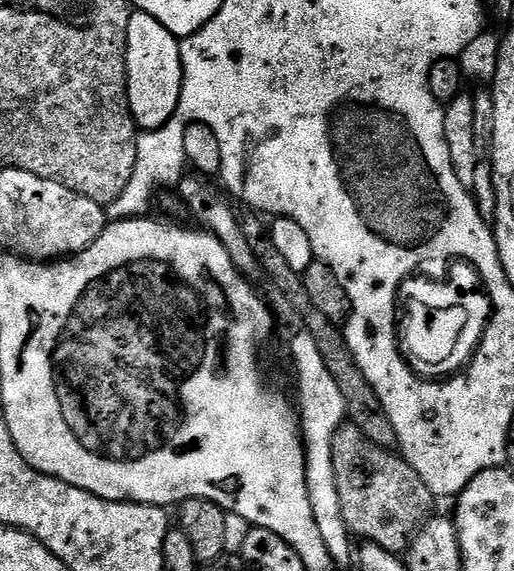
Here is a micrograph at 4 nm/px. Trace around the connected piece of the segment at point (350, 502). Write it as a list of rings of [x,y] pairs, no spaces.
[[[349,422],[342,423],[332,438],[336,490],[339,491],[340,510],[347,533],[354,538],[359,536],[359,541],[378,544],[388,552],[402,554],[431,515],[430,507],[436,503],[436,497],[428,490],[428,486],[424,486],[420,474],[416,474],[413,466],[401,455],[393,456],[394,454],[389,448],[381,448],[368,442],[368,438],[364,438],[364,434],[360,434],[360,430],[356,430],[356,426]]]

